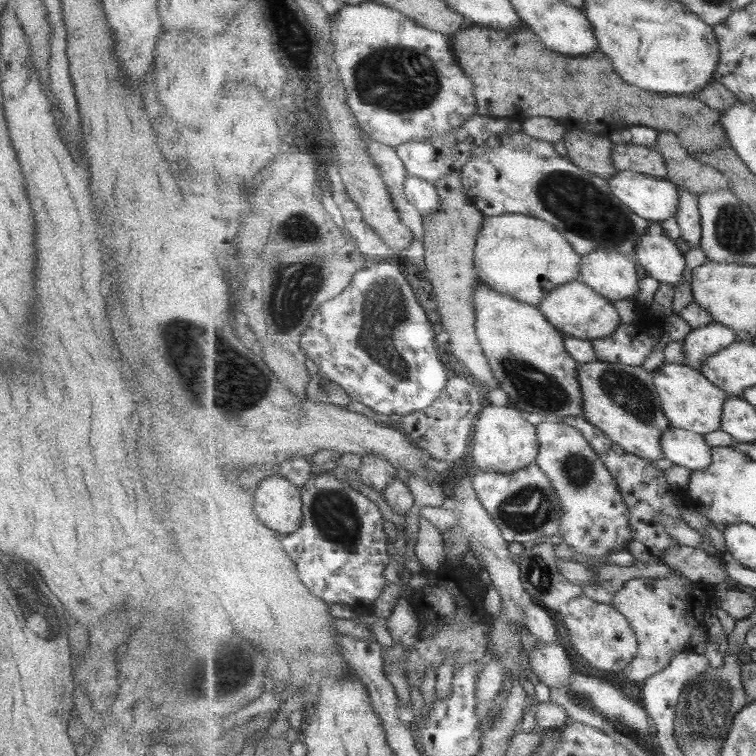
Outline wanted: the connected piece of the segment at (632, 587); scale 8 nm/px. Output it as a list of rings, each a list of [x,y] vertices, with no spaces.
[[[669,570],[667,575],[658,576],[657,578],[629,579],[622,584],[619,590],[613,593],[610,604],[615,610],[624,614],[625,618],[629,619],[633,630],[636,630],[637,639],[640,640],[638,655],[624,669],[630,680],[640,686],[654,674],[665,670],[676,654],[693,652],[693,646],[691,645],[693,632],[697,632],[699,628],[706,629],[705,616],[707,616],[707,612],[709,612],[714,603],[713,594],[714,592],[708,583],[690,581],[675,570]]]

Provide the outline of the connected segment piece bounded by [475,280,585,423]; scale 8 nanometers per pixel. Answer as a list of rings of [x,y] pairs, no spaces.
[[[482,280],[475,287],[477,336],[481,340],[489,366],[493,368],[493,375],[509,399],[517,404],[517,409],[525,414],[555,416],[561,423],[565,418],[583,416],[585,406],[584,393],[581,391],[580,364],[565,349],[564,334],[549,322],[539,306],[497,292]]]

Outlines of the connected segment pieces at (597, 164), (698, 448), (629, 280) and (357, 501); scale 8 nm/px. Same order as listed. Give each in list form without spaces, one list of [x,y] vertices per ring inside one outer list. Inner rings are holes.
[[[567,130],[563,138],[563,150],[578,167],[595,173],[604,179],[615,177],[619,170],[612,159],[615,143],[611,138],[587,131]]]
[[[669,427],[661,435],[664,457],[690,471],[703,470],[712,462],[712,446],[704,435],[675,427]]]
[[[592,250],[582,256],[581,274],[579,280],[588,283],[593,290],[604,295],[611,301],[628,298],[635,302],[635,294],[639,292],[639,278],[637,278],[637,262],[632,254],[622,253],[618,250]]]
[[[328,472],[323,476],[312,477],[301,490],[304,502],[303,526],[293,534],[283,536],[282,541],[284,549],[296,562],[304,585],[329,605],[348,604],[358,615],[370,612],[373,602],[383,594],[383,588],[389,584],[383,572],[393,563],[387,550],[387,534],[383,530],[385,519],[381,515],[381,508],[377,507],[375,501],[353,490],[347,481],[335,478]]]

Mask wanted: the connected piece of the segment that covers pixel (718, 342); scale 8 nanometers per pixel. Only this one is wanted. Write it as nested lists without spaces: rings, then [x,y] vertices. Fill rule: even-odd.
[[[713,322],[704,327],[692,329],[683,340],[685,364],[700,371],[700,368],[709,360],[738,342],[737,333],[724,324]]]

